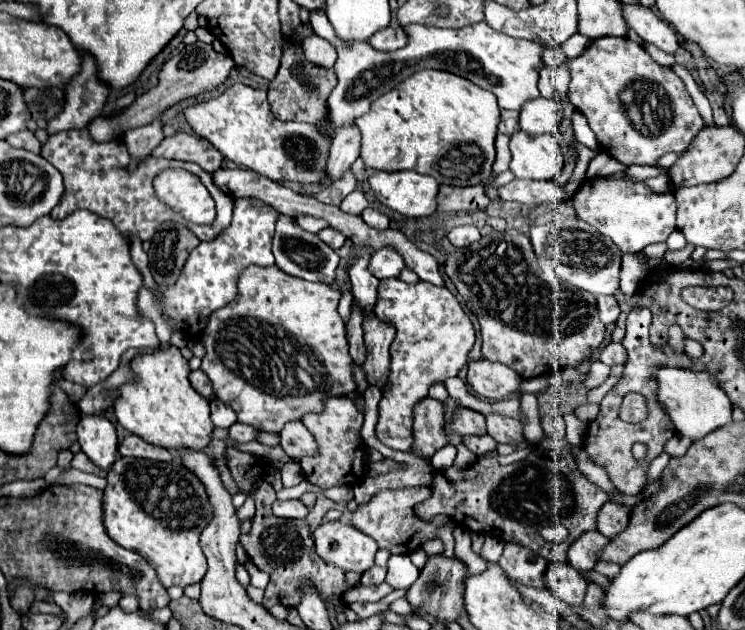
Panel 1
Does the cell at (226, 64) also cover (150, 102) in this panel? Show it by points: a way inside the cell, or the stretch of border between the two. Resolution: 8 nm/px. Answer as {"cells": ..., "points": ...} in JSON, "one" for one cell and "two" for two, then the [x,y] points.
{"cells":"one","points":[[187,88]]}

